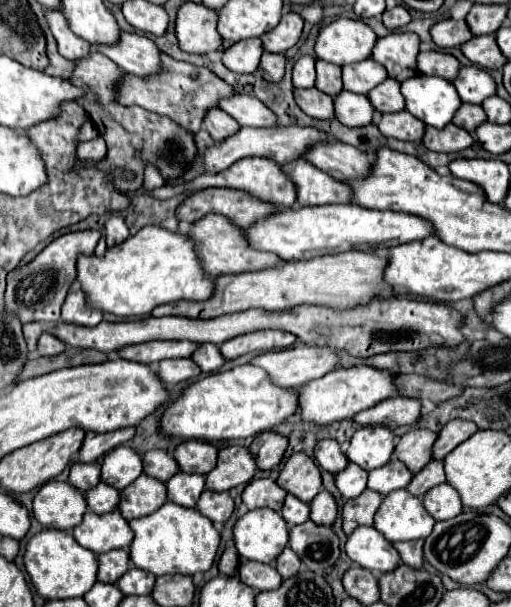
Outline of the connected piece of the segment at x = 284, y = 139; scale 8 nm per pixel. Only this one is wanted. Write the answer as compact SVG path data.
M272 126L272 128L240 128L236 134L224 138L222 142L214 142L212 146L208 146L208 150L204 152L204 170L206 172L222 172L226 168L230 168L236 160L240 158L248 158L248 156L260 156L260 158L268 158L274 160L276 164L284 164L290 162L294 158L302 156L302 150L310 148L310 144L316 144L320 140L328 140L330 136L314 130L314 128L300 128L300 126Z

